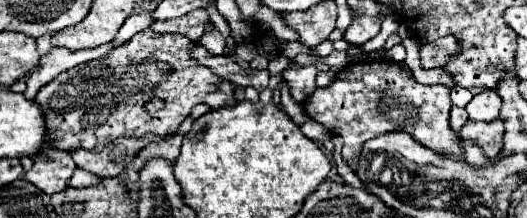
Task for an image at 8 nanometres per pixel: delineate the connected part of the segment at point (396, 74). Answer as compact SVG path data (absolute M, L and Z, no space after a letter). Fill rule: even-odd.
M360 62L342 68L336 80L326 88L316 88L304 102L304 110L326 130L342 136L342 156L356 170L356 156L368 138L388 130L404 130L416 142L440 156L464 160L464 148L458 134L450 128L450 88L444 84L418 84L404 62Z

